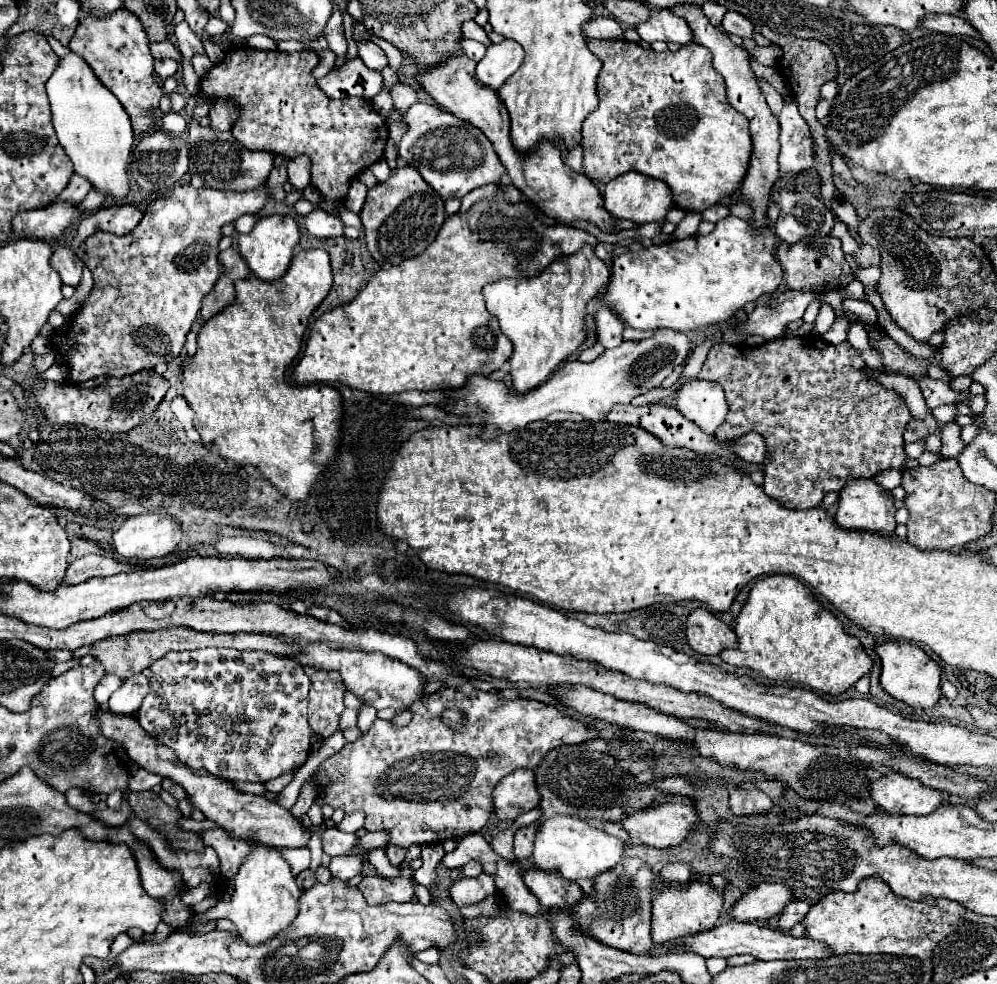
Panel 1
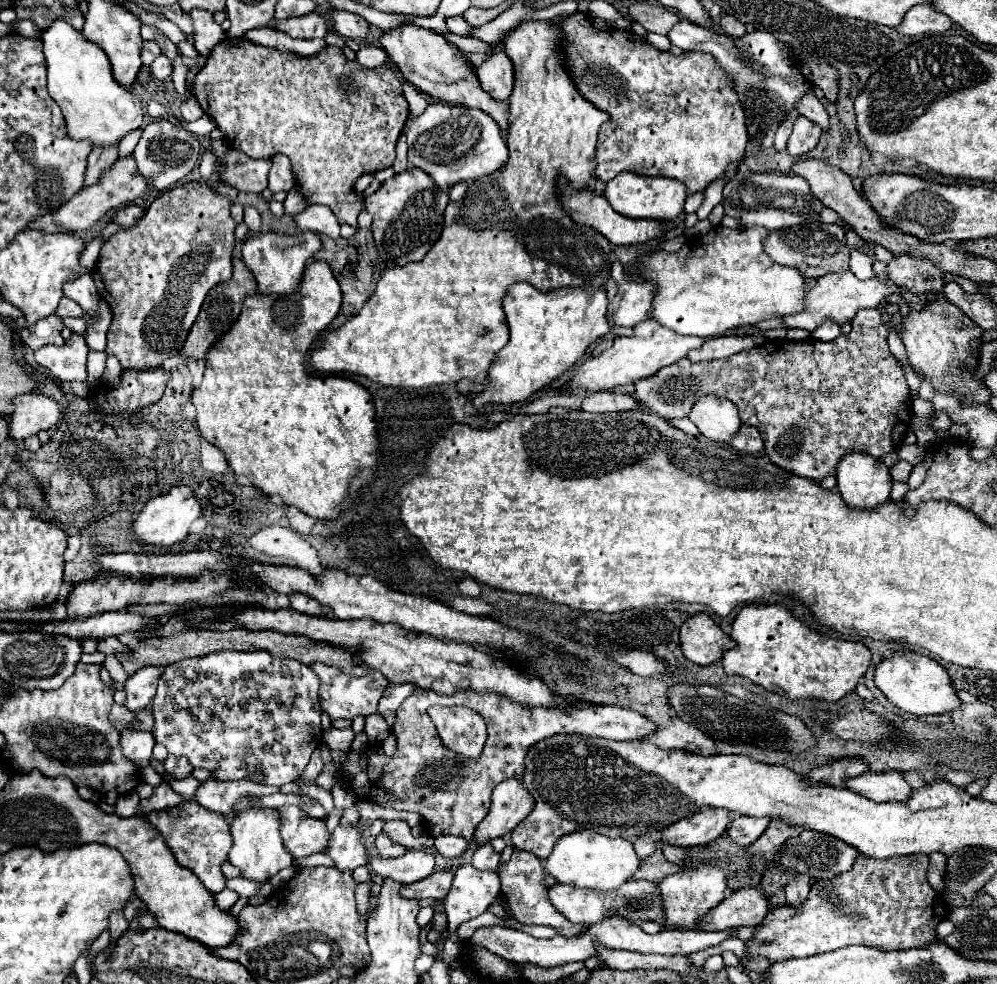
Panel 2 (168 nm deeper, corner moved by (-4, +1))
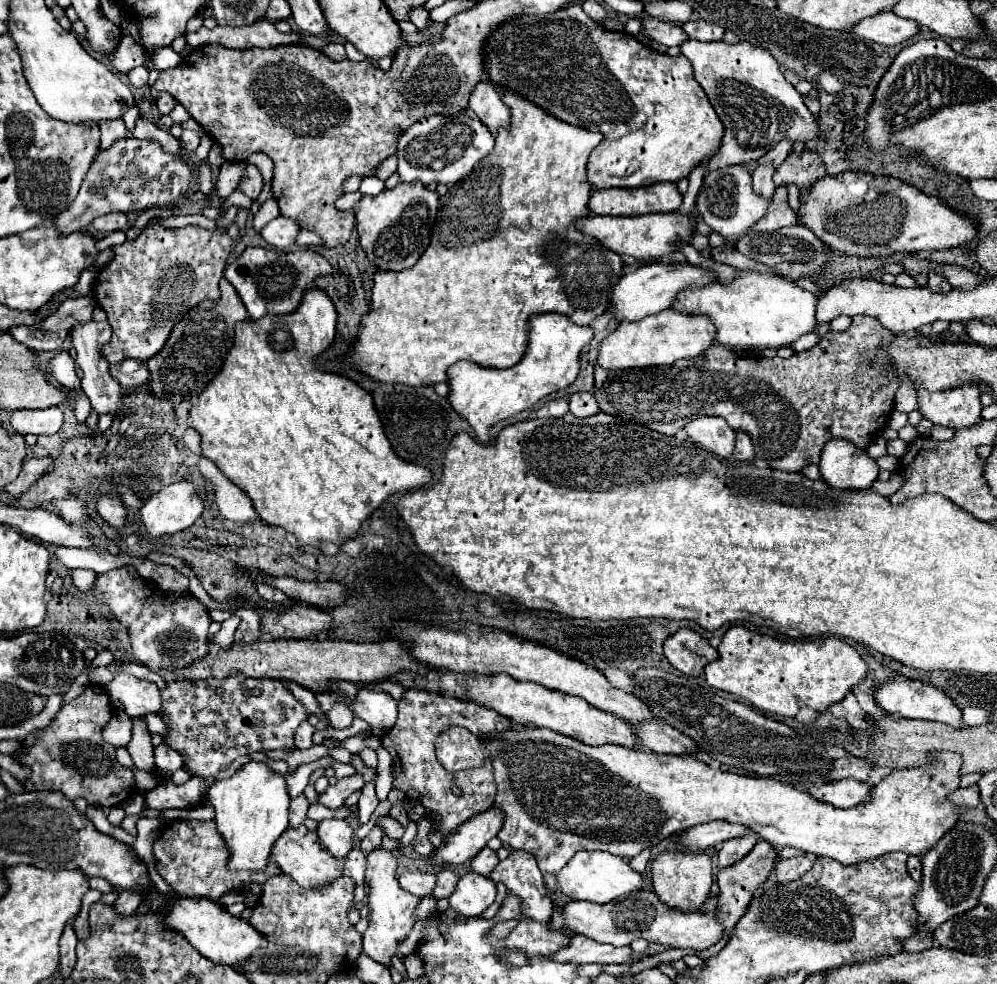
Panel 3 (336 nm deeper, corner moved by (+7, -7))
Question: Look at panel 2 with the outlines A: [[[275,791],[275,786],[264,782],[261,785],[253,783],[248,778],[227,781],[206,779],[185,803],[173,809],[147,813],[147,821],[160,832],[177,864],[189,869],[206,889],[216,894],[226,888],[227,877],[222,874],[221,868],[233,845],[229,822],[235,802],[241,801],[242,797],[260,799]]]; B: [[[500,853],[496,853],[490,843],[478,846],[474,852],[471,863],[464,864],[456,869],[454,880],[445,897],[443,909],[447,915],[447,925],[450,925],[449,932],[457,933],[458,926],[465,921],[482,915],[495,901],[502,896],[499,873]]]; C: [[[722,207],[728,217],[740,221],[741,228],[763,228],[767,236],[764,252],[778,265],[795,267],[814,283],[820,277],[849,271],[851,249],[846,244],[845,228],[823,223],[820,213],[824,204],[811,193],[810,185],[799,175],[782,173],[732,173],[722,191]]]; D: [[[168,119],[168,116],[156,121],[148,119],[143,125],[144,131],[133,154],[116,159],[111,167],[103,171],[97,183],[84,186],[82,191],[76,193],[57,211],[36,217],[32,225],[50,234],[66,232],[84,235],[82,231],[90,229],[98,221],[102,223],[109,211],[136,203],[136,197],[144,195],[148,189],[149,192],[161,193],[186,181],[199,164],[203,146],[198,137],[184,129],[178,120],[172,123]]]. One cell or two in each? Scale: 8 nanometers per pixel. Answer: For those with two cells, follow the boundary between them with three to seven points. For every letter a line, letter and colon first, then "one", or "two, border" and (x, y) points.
A: two, border (190, 800), (194, 800), (203, 807), (219, 812), (229, 819)
B: two, border (470, 864), (475, 868), (496, 871)
C: two, border (819, 220), (810, 220), (768, 231)
D: two, border (133, 154), (137, 169), (150, 180), (153, 190)

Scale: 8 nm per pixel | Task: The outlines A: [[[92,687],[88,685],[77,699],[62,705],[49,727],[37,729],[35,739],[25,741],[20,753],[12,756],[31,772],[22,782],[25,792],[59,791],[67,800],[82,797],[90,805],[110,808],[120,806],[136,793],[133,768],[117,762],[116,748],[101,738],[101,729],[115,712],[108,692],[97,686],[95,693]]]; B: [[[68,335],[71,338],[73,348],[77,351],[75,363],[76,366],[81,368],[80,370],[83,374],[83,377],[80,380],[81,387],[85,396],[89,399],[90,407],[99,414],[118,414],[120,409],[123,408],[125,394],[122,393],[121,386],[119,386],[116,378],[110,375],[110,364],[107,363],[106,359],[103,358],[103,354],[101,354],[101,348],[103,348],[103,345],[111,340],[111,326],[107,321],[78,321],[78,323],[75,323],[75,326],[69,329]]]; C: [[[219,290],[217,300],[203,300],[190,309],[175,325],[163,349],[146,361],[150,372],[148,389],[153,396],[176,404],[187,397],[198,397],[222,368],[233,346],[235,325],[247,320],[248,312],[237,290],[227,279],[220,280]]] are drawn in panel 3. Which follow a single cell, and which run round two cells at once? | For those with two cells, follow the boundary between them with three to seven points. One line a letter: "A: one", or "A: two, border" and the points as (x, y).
A: one
B: one
C: one

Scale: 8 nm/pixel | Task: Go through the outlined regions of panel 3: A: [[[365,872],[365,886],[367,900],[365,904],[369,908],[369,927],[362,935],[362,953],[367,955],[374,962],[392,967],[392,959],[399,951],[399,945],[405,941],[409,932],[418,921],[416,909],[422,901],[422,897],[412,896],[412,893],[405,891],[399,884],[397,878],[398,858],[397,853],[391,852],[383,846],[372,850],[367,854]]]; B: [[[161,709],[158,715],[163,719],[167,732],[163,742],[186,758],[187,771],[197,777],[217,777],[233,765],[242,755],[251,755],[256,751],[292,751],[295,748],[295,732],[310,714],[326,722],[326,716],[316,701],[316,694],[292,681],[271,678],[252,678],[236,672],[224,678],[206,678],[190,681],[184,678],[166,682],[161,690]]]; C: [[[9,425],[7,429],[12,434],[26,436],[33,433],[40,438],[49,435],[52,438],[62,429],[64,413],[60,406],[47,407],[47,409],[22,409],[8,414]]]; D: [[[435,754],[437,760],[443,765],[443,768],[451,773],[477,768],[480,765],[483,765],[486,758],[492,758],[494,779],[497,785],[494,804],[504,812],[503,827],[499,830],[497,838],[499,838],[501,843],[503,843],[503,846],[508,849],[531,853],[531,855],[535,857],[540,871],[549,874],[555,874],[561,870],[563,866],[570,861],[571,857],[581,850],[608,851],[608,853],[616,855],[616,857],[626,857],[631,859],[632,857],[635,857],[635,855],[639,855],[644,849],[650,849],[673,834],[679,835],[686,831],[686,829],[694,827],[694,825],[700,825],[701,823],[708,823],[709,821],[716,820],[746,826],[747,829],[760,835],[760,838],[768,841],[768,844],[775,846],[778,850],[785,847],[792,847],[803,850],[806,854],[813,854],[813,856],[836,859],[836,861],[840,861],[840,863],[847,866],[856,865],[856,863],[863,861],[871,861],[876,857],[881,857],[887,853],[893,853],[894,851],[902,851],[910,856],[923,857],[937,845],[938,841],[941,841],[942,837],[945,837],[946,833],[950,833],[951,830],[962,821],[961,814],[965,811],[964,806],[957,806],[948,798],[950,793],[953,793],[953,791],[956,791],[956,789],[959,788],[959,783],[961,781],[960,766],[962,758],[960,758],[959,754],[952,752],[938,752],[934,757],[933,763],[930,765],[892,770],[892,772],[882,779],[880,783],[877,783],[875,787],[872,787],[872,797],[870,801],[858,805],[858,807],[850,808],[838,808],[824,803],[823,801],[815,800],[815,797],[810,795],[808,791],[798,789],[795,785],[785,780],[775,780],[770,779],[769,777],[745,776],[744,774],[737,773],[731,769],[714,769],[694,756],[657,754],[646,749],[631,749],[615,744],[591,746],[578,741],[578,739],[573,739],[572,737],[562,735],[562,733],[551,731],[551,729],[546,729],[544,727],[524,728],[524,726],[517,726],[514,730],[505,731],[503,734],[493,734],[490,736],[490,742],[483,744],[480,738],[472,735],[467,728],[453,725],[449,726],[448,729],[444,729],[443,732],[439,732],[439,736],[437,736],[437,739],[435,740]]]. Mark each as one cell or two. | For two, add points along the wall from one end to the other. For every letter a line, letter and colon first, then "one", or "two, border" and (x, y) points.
A: one
B: two, border (284, 682), (289, 691), (309, 714)
C: one
D: one

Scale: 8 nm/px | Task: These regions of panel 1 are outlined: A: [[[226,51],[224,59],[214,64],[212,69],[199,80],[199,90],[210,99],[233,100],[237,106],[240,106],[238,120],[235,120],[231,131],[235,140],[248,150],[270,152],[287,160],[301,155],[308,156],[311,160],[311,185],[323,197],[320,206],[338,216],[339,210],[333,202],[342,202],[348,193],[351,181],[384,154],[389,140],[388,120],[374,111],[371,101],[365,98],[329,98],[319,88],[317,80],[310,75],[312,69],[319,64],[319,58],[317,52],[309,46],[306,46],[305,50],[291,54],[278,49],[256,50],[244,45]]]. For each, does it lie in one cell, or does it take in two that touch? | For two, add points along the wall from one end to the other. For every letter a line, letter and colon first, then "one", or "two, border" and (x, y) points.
A: one

